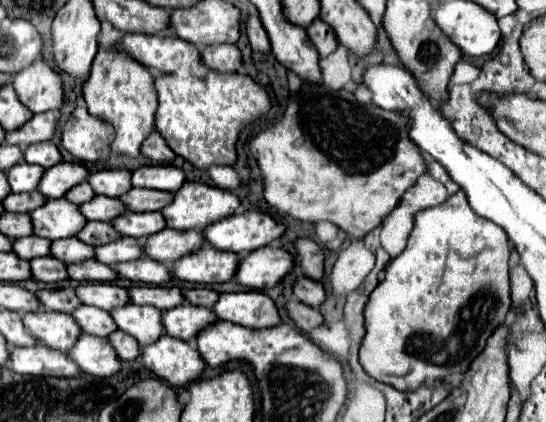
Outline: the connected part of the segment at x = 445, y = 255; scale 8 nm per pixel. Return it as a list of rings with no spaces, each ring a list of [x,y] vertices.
[[[457,190],[445,204],[415,214],[407,248],[389,262],[385,278],[371,292],[367,308],[363,308],[365,336],[359,348],[359,362],[377,382],[405,392],[419,388],[427,378],[445,380],[453,374],[463,374],[483,352],[491,332],[507,320],[509,310],[511,286],[507,234],[495,222],[475,214],[463,196],[463,190]]]

